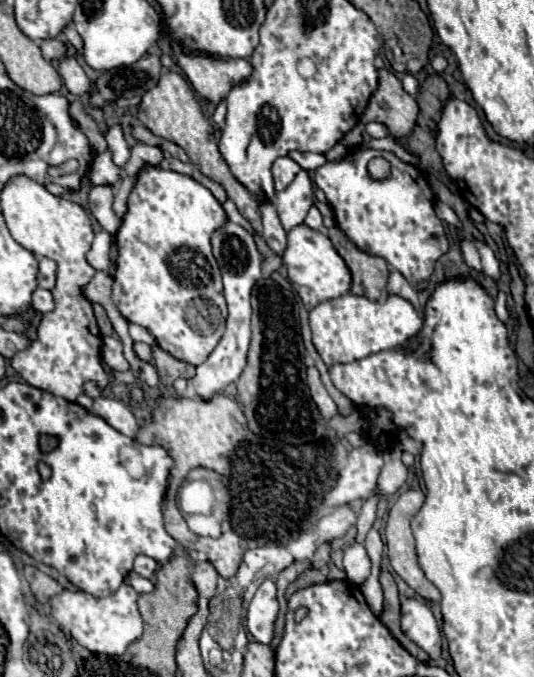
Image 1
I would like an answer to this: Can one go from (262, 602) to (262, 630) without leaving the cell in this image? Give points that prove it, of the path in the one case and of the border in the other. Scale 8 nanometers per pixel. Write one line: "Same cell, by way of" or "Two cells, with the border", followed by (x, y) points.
Same cell, by way of (267, 616)

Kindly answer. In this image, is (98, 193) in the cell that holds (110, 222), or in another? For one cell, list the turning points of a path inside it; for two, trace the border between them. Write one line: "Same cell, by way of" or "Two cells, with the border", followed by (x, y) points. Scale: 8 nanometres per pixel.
Same cell, by way of (105, 207)

